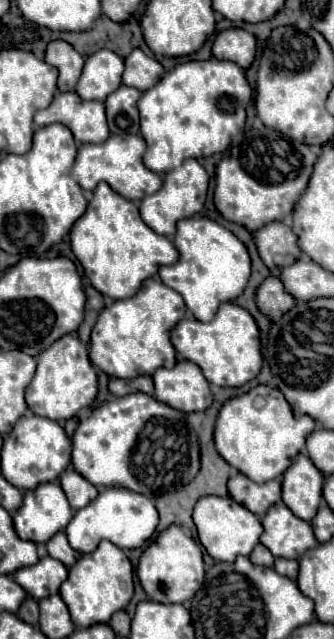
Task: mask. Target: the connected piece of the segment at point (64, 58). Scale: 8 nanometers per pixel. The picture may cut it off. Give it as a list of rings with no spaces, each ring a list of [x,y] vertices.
[[[60,39],[60,41],[48,43],[44,61],[60,71],[60,75],[58,75],[58,89],[60,91],[74,91],[76,81],[82,75],[84,57],[70,43]]]

